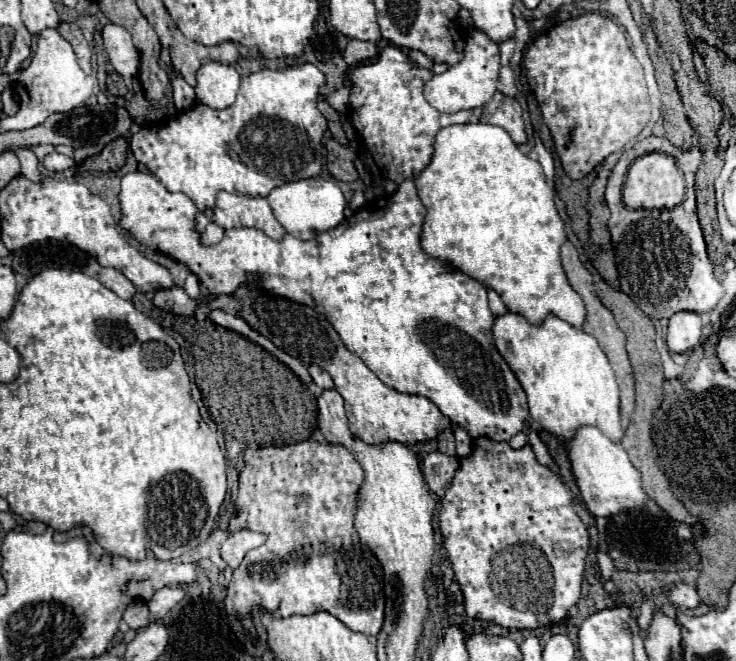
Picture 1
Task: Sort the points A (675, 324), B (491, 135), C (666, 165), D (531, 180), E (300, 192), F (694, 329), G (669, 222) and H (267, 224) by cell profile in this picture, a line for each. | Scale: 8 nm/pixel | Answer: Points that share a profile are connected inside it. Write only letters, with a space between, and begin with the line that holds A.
A F
B D
C
E
G
H

